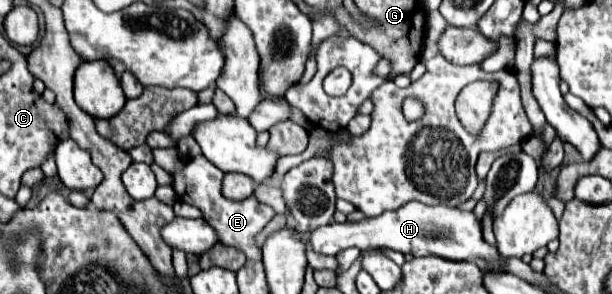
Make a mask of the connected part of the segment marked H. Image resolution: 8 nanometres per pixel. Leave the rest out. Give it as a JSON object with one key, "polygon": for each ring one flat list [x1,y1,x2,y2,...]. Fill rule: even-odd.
{"polygon":[[409,201,401,209,385,211,381,217,319,227,309,235,309,245,315,253,323,255,337,255,347,247,357,247,359,251,393,249,399,253,411,253,413,257,435,255,451,261,471,261,481,271,501,271,501,255,483,239,481,221,473,211,463,211,459,207,447,205,429,207,419,201]]}

